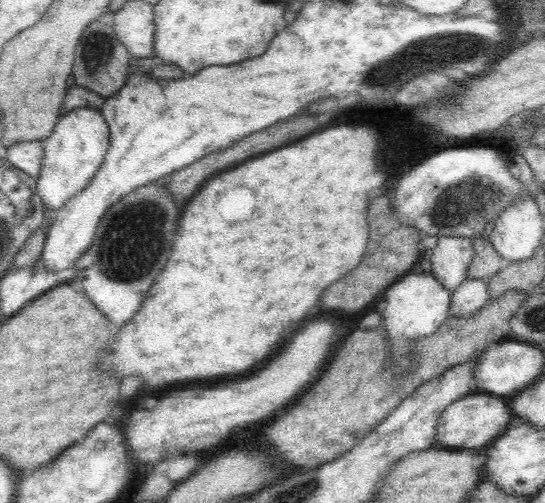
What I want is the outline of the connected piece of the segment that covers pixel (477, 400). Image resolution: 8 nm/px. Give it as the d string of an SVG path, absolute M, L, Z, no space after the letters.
M479 390L473 392L471 396L455 400L441 414L441 420L437 422L437 446L451 450L483 450L491 446L491 442L501 438L511 422L513 422L513 414L507 404L507 398L489 396Z

